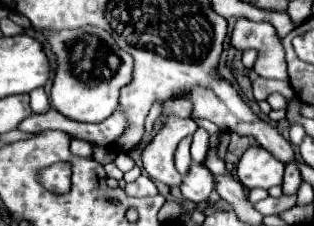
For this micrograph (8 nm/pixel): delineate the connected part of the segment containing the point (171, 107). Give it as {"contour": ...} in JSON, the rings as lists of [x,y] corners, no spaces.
{"contour":[[[178,99],[178,101],[166,101],[164,103],[164,117],[168,117],[168,113],[176,113],[178,117],[190,117],[192,113],[192,103],[188,99]]]}

